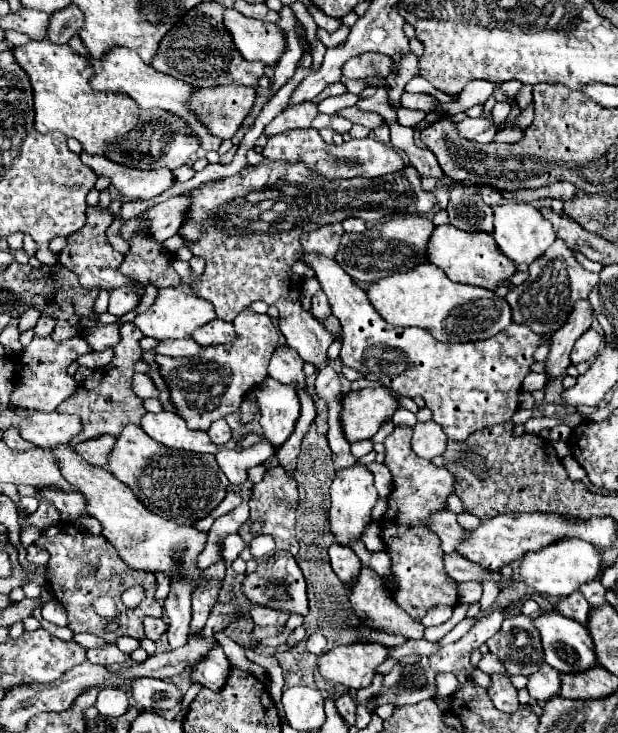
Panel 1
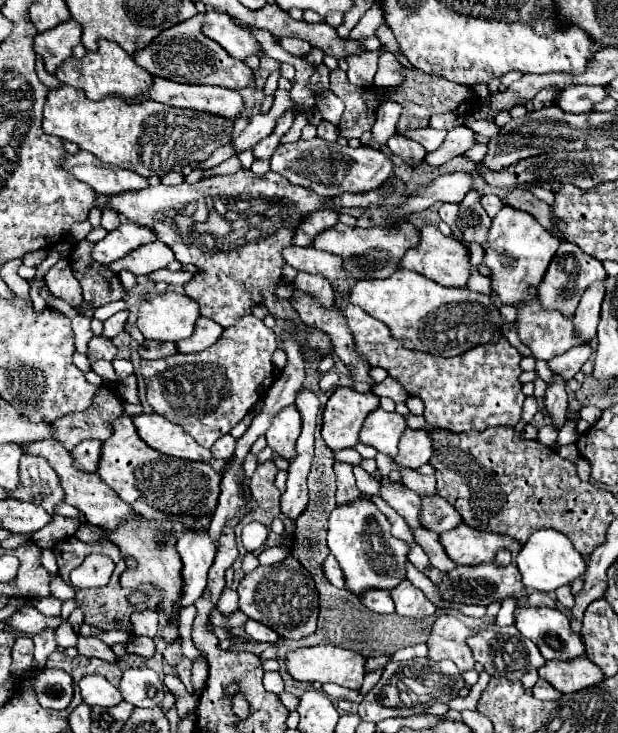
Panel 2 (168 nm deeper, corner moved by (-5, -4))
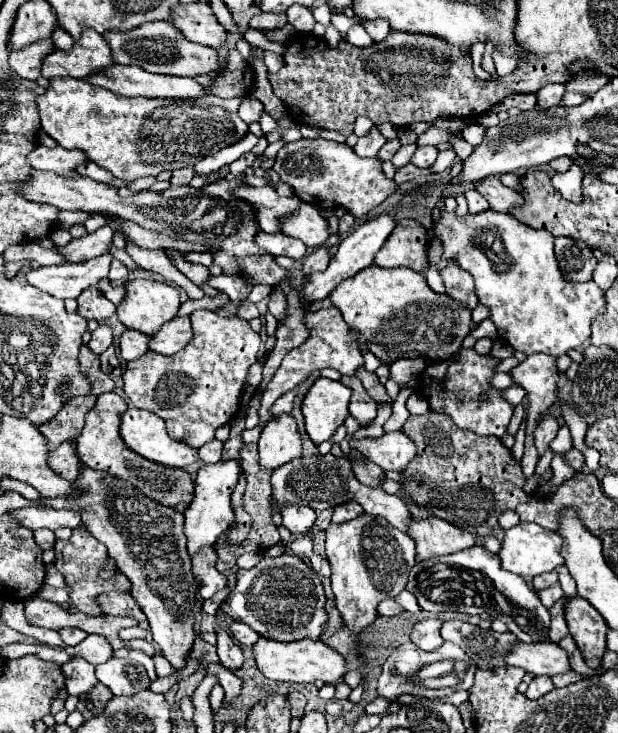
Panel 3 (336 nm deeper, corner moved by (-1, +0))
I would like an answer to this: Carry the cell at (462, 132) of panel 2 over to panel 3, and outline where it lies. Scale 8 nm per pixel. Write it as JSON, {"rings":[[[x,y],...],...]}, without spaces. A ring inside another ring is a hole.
{"rings":[[[422,146],[422,148],[416,148],[410,162],[418,168],[430,168],[436,162],[436,156],[438,156],[438,150],[434,146]]]}

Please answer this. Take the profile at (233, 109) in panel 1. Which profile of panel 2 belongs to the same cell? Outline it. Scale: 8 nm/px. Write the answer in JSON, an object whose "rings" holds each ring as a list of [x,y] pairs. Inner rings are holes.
{"rings":[[[164,78],[154,80],[150,98],[174,108],[208,112],[226,120],[236,120],[244,110],[244,100],[236,90],[202,84],[178,84]]]}

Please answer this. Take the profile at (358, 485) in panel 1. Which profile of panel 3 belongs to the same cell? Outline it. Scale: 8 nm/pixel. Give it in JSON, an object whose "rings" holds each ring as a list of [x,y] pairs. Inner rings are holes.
{"rings":[[[368,514],[344,524],[330,524],[326,532],[326,556],[332,566],[330,578],[336,608],[352,634],[366,630],[376,620],[376,608],[382,600],[394,598],[404,590],[408,572],[416,562],[414,540],[394,530],[388,522],[382,522],[382,518],[370,518]]]}

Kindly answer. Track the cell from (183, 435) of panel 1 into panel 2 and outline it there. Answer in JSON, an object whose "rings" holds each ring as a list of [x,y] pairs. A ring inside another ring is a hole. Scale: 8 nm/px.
{"rings":[[[154,412],[134,416],[132,420],[140,438],[148,442],[148,446],[152,446],[154,450],[184,460],[202,460],[202,462],[212,460],[212,452],[208,448],[200,446],[188,432],[184,432],[182,426],[176,426],[164,416]]]}

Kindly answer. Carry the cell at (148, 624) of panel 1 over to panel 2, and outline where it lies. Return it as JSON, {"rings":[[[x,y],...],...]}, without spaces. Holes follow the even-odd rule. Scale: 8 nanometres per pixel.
{"rings":[[[142,610],[134,612],[130,616],[130,622],[134,626],[134,634],[156,638],[158,636],[158,612],[156,610]]]}

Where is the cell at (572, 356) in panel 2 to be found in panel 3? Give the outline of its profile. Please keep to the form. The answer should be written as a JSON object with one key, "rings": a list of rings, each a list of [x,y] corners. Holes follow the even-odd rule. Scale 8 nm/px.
{"rings":[[[548,354],[528,356],[524,362],[520,362],[516,368],[510,370],[510,376],[514,384],[522,388],[524,386],[556,386],[558,382],[556,358],[550,358]]]}

